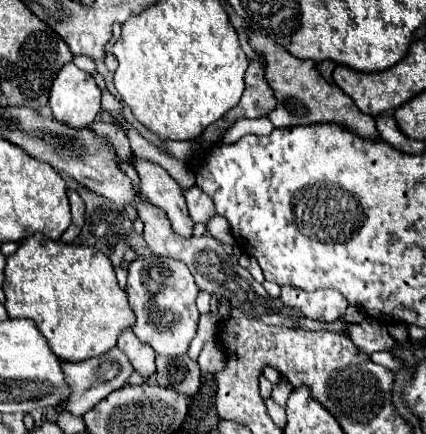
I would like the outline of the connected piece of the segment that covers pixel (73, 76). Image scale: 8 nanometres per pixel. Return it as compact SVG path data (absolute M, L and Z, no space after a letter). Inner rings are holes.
M69 61L63 65L51 85L49 107L53 115L67 125L91 125L101 111L101 89L89 73L81 71L73 61Z

